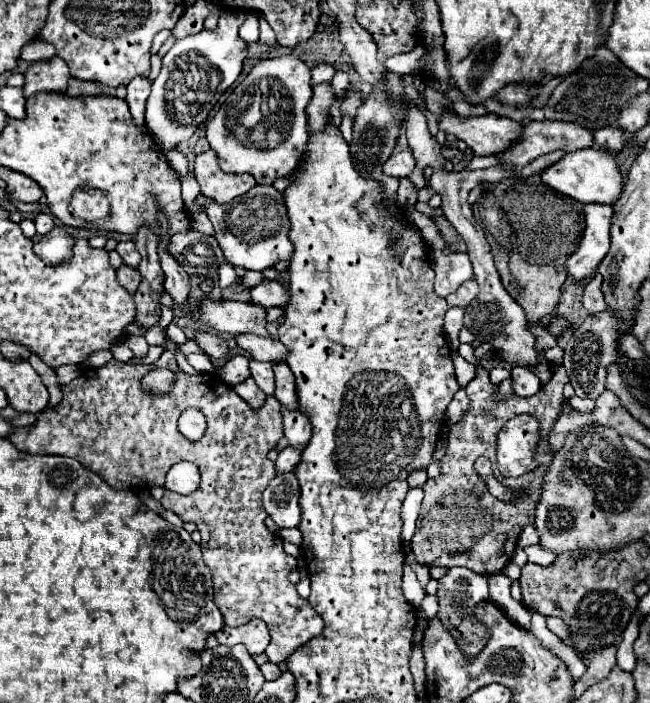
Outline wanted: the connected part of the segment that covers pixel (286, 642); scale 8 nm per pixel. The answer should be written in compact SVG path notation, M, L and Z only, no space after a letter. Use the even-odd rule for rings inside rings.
M164 351L164 353L160 355L160 359L158 359L154 365L144 365L144 363L118 363L118 361L112 359L108 365L102 365L102 367L98 367L98 369L90 369L90 371L82 373L80 377L76 377L72 383L60 385L62 401L60 401L56 407L46 407L44 411L40 411L40 413L36 415L36 423L34 423L32 427L18 427L18 429L14 429L14 431L10 433L10 439L12 439L12 443L14 443L20 451L26 451L26 453L50 453L50 455L72 457L72 459L80 461L86 469L90 469L90 471L98 473L102 479L106 479L106 483L108 483L112 489L152 489L152 487L164 487L166 473L168 473L168 469L170 469L174 463L180 463L180 461L192 461L192 463L196 463L196 465L200 467L200 475L202 475L200 487L198 487L192 495L180 495L180 493L174 493L174 491L166 491L160 503L164 505L164 509L168 509L168 511L180 515L182 521L192 521L192 523L196 525L196 529L202 533L202 543L200 543L200 547L202 547L202 557L204 557L204 563L208 565L208 569L212 571L212 581L214 581L214 603L218 605L220 613L224 615L224 623L226 623L226 625L240 625L240 623L248 623L248 621L254 619L254 617L262 619L262 621L268 625L268 631L270 631L270 637L272 637L272 641L270 641L270 645L268 645L268 659L270 659L272 663L286 661L298 647L302 647L306 641L310 641L312 637L316 637L316 635L324 629L324 621L322 621L322 617L310 607L310 603L308 603L306 599L302 599L302 597L296 593L296 587L294 587L294 585L290 583L290 579L288 579L288 571L296 567L296 559L284 551L282 539L276 537L276 535L272 535L272 533L268 531L268 527L264 525L264 519L268 517L268 513L266 513L264 507L262 507L262 491L264 491L266 485L276 477L274 463L268 461L266 453L278 443L278 439L282 439L282 429L284 429L284 427L282 427L282 413L280 413L280 407L282 407L282 405L280 405L280 401L278 401L274 395L268 395L266 401L264 401L264 405L262 405L260 409L254 409L254 407L248 405L242 397L238 397L238 393L234 391L234 387L230 387L230 385L226 385L224 381L220 381L214 373L210 373L210 375L208 375L208 373L202 373L202 375L178 373L176 387L172 389L170 395L164 395L164 397L150 397L148 393L144 393L144 391L140 389L140 379L142 379L144 373L148 373L148 371L154 369L154 367L166 367L166 369L170 369L170 371L178 371L178 365L176 365L174 355L170 355L168 351ZM188 407L194 407L194 409L202 411L204 417L206 417L206 423L208 423L204 437L198 439L198 441L190 441L190 439L186 439L186 437L178 431L178 417L180 417Z

